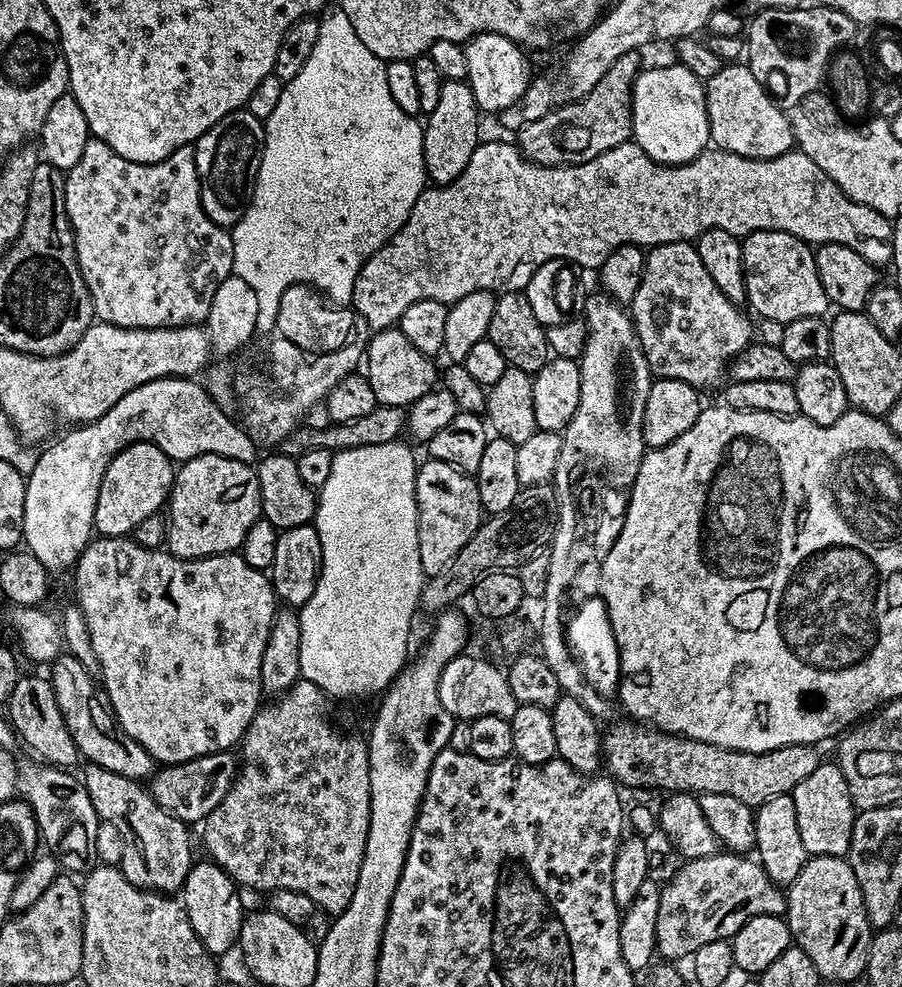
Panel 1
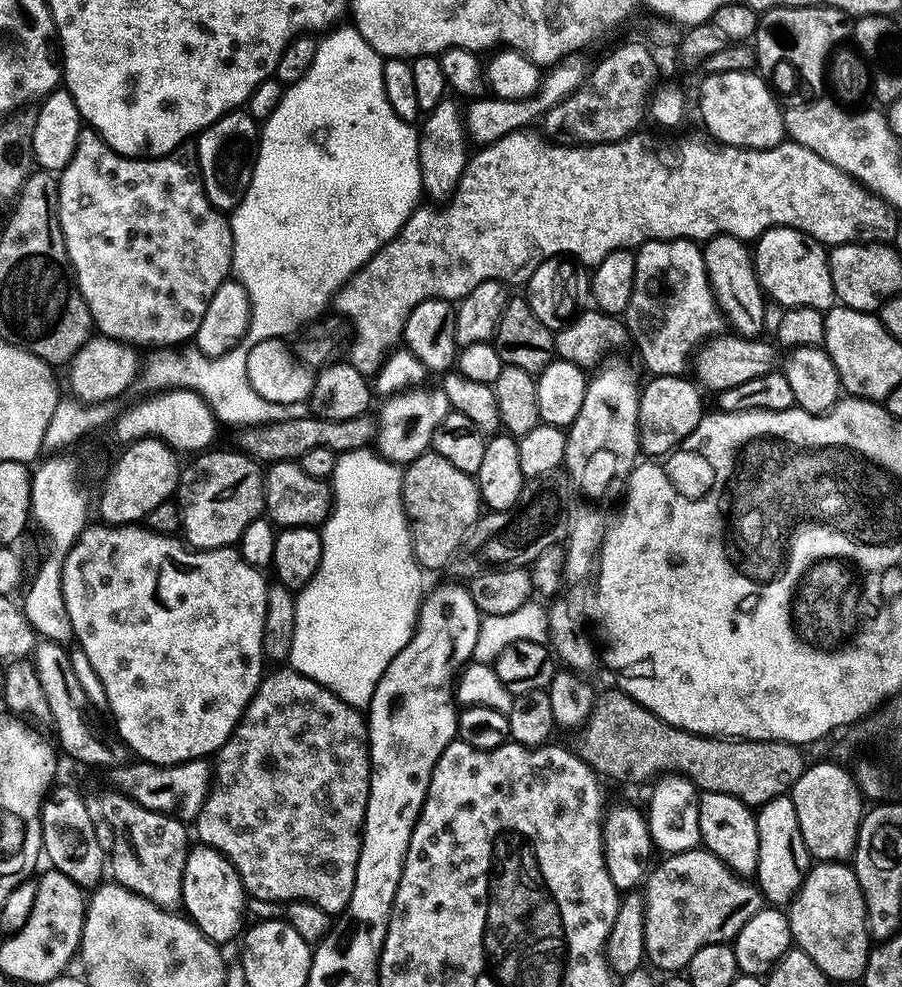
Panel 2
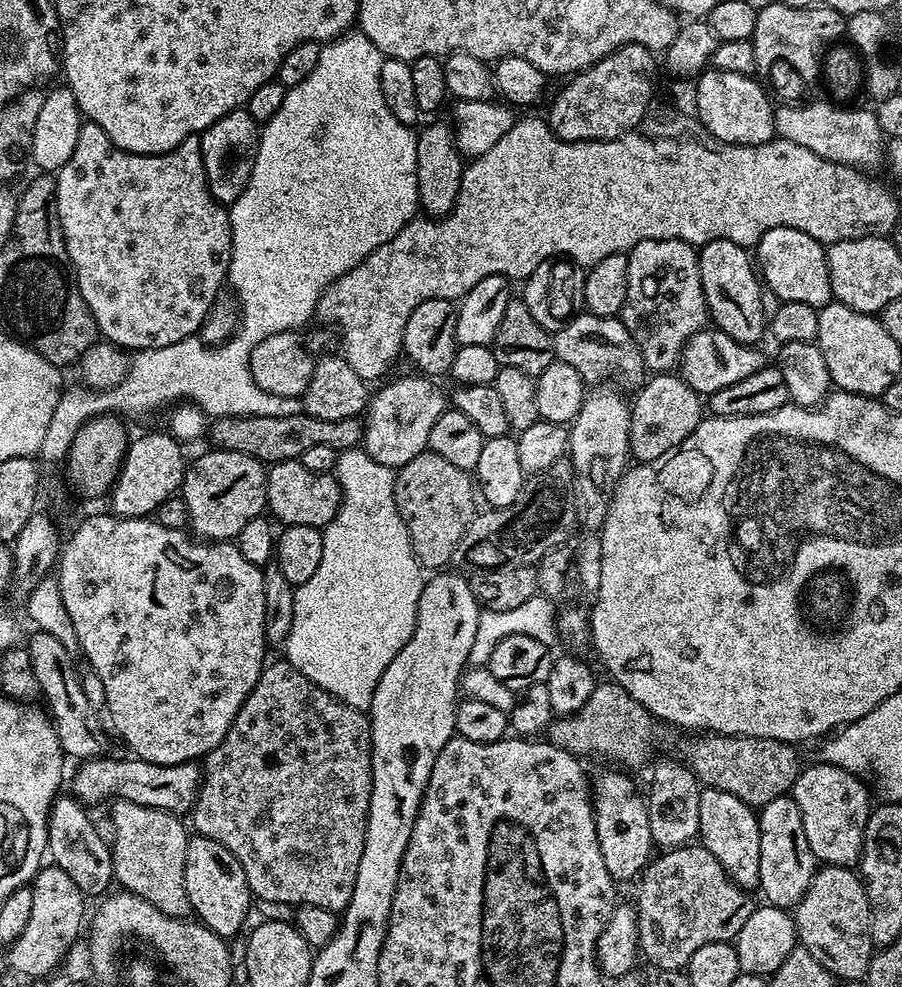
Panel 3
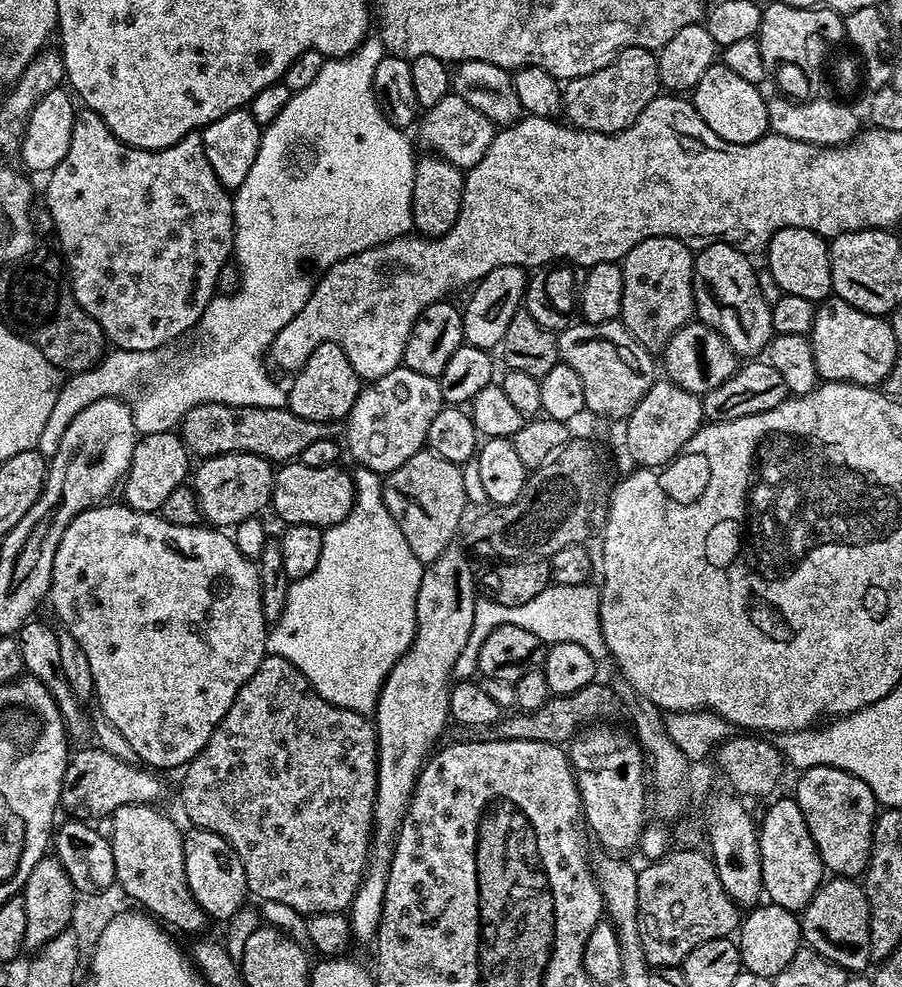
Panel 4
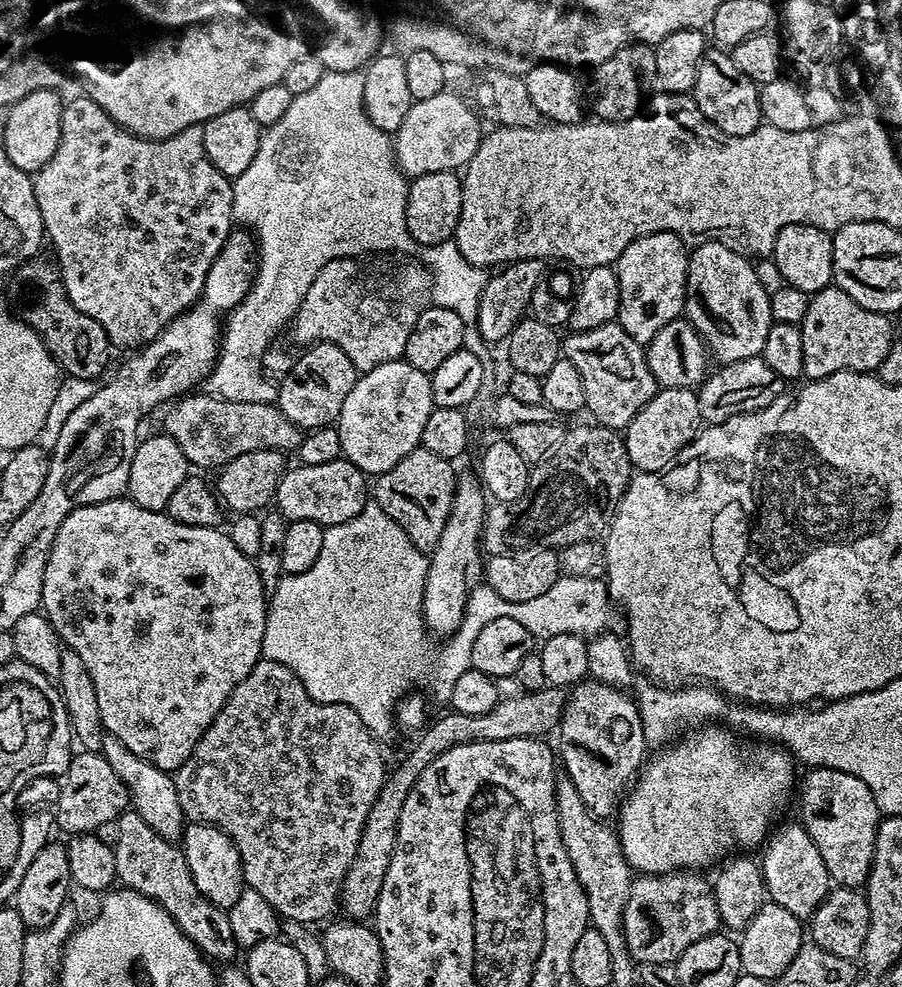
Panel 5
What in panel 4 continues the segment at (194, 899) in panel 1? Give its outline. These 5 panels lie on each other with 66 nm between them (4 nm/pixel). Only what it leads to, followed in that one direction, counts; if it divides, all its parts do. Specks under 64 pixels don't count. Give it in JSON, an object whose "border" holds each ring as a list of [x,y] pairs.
{"border":[[[193,827],[184,832],[184,857],[186,882],[200,908],[215,921],[228,921],[245,905],[245,898],[249,895],[242,858],[238,858],[238,854],[230,846],[230,842],[226,842],[226,838],[210,830]]]}

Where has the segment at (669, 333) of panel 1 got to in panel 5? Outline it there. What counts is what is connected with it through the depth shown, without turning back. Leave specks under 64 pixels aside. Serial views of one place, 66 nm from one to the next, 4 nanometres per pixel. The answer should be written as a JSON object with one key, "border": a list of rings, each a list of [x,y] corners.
{"border":[[[655,232],[649,236],[639,236],[634,242],[630,242],[630,246],[626,246],[626,250],[622,250],[614,265],[620,287],[620,305],[616,320],[622,326],[622,330],[626,330],[630,338],[634,338],[634,342],[647,346],[654,338],[654,334],[658,334],[658,330],[666,326],[666,322],[681,319],[688,285],[689,255],[689,249],[684,241],[672,232]]]}

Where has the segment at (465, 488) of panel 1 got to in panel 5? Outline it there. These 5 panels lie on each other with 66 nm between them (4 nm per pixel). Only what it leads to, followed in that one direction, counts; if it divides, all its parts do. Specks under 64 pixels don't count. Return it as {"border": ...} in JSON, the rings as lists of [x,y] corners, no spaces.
{"border":[[[423,446],[416,448],[398,466],[390,466],[380,476],[375,477],[370,488],[371,499],[402,530],[406,530],[406,538],[414,542],[419,552],[431,553],[436,547],[438,538],[442,538],[442,530],[446,527],[446,518],[450,518],[450,510],[456,493],[458,472],[455,472],[453,461],[438,458],[438,454],[430,454]]]}

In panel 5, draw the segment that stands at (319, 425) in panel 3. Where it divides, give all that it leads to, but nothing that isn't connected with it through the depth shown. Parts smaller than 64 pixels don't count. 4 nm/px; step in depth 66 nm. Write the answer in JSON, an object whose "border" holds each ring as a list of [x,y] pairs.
{"border":[[[200,390],[179,397],[168,410],[164,416],[163,435],[174,438],[174,442],[182,446],[182,454],[186,454],[189,465],[196,467],[197,464],[200,468],[216,470],[238,458],[238,454],[250,454],[254,450],[292,454],[302,435],[300,427],[290,422],[275,403],[230,402]]]}

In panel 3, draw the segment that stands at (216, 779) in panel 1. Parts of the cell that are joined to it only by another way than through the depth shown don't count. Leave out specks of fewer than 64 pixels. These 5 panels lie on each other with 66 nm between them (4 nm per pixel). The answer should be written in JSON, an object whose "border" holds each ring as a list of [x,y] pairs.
{"border":[[[105,754],[95,760],[86,760],[77,767],[80,769],[72,776],[70,792],[81,804],[91,806],[100,804],[103,800],[129,800],[138,806],[161,808],[163,812],[175,813],[179,810],[184,814],[191,813],[202,779],[202,768],[199,763],[155,764],[139,758],[111,760],[110,756]]]}

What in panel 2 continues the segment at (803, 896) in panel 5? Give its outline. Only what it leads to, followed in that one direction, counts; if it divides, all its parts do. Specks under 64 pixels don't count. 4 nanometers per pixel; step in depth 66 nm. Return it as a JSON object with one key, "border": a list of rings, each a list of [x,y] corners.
{"border":[[[791,795],[779,796],[759,805],[756,812],[758,826],[758,866],[754,873],[755,883],[772,906],[787,906],[802,886],[810,867],[806,842],[802,842],[802,830],[798,826],[798,810],[794,810]]]}

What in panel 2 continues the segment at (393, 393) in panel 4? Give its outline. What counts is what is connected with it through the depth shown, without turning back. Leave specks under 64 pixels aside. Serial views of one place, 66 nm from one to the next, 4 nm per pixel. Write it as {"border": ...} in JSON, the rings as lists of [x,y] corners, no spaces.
{"border":[[[440,386],[426,387],[414,387],[399,395],[387,397],[383,401],[384,409],[378,412],[378,429],[374,444],[380,455],[394,464],[406,466],[423,452],[429,451],[434,430],[450,411],[446,394],[442,388]]]}

